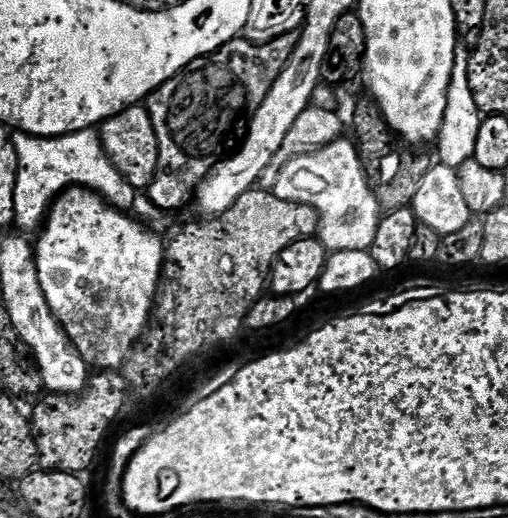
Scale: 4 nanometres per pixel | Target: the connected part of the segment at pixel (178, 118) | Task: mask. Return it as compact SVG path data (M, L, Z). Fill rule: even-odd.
M297 33L267 42L250 42L239 36L215 54L184 67L150 95L148 109L156 128L158 167L148 197L156 209L182 210L195 201L202 183L214 173L216 160L225 159L239 145L297 43Z

